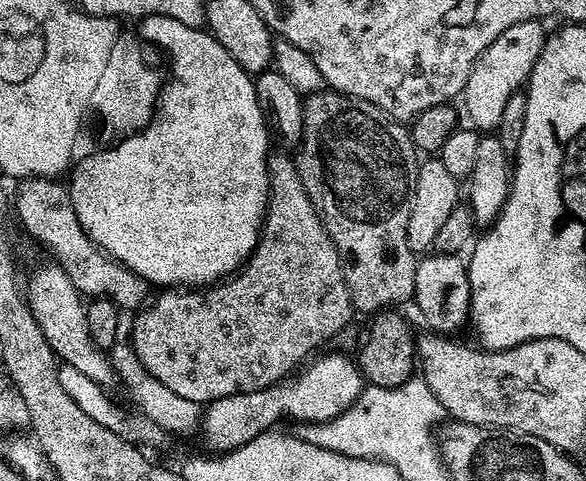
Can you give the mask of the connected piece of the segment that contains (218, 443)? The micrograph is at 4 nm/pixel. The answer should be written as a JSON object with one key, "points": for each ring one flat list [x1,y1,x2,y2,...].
{"points":[[322,355,315,357,320,357,320,359,312,358,290,381,280,382,266,391,242,391,240,395,221,397,217,401,206,404,201,420,201,432,203,431,204,441,212,447,210,450,215,453,222,453,244,447,249,441,253,441,258,435,263,434,264,431,272,430,278,424,275,422,282,415,288,415,289,418,296,419,299,423,314,425,329,423,345,409,352,407,365,386,365,380,356,360,354,358,346,359,343,355]]}

